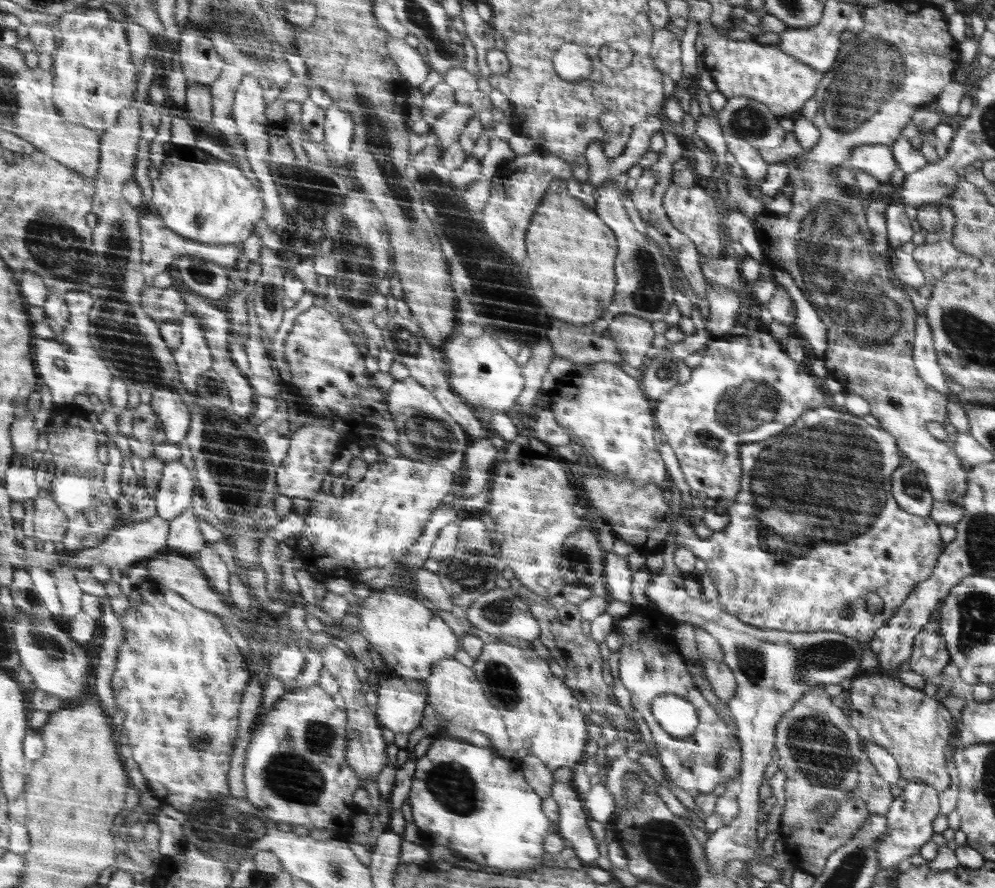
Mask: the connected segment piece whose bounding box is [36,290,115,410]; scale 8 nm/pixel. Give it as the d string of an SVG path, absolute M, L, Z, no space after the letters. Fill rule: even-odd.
M74 290L66 298L70 304L70 312L72 312L72 324L66 330L66 344L60 344L58 340L36 338L36 356L38 356L38 364L40 364L40 374L54 394L55 405L71 406L78 394L84 394L88 390L88 392L92 392L91 395L98 395L103 410L112 410L115 407L110 393L115 377L109 369L105 357L96 352L98 344L94 344L94 336L90 336L94 332L94 320L92 320L92 312L96 308L94 296L90 292Z

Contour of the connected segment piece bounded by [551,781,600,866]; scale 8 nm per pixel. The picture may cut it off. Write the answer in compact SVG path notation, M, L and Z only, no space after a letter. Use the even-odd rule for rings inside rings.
M554 781L551 797L559 806L559 823L557 832L560 836L572 842L576 857L582 864L594 865L600 852L596 845L596 838L589 829L590 817L586 813L582 796L571 783Z

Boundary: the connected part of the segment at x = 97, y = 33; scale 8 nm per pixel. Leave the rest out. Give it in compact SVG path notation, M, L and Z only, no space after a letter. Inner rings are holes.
M100 7L91 11L84 11L84 8L69 12L61 16L59 27L63 34L62 44L54 56L54 67L58 82L55 83L54 101L66 121L86 125L93 129L100 136L105 137L106 133L118 125L122 112L126 108L136 105L136 93L140 72L136 60L133 60L133 47L130 44L129 29L126 23L112 19L110 14Z

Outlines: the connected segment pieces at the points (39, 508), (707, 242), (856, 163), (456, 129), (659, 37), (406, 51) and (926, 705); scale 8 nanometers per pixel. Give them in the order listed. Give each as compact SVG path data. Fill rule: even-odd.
M39 496L34 499L36 508L36 538L48 542L48 540L64 540L66 532L68 532L68 518L65 509L52 498L40 498Z
M672 182L664 193L663 207L671 225L696 246L699 254L705 258L719 258L724 255L723 234L720 233L724 217L716 206L715 197L710 197L704 189L700 184L684 188Z
M884 144L858 147L850 155L846 167L852 172L864 171L882 183L890 182L891 174L899 168L892 148Z
M457 103L453 108L434 119L430 133L438 139L441 152L461 137L462 130L469 124L470 118L476 115L472 106Z
M667 26L654 31L650 58L655 67L668 75L676 83L682 77L682 63L680 62L680 37L670 33Z
M392 38L390 44L386 44L390 56L398 60L398 68L402 68L401 75L410 81L412 87L419 87L422 82L426 82L430 68L423 61L421 49L410 48L404 39Z
M858 674L851 678L847 704L853 728L866 741L878 743L897 760L899 771L909 783L921 782L937 791L950 786L950 776L946 770L944 744L952 742L956 734L956 722L950 712L924 691L916 690L904 683L886 676Z

